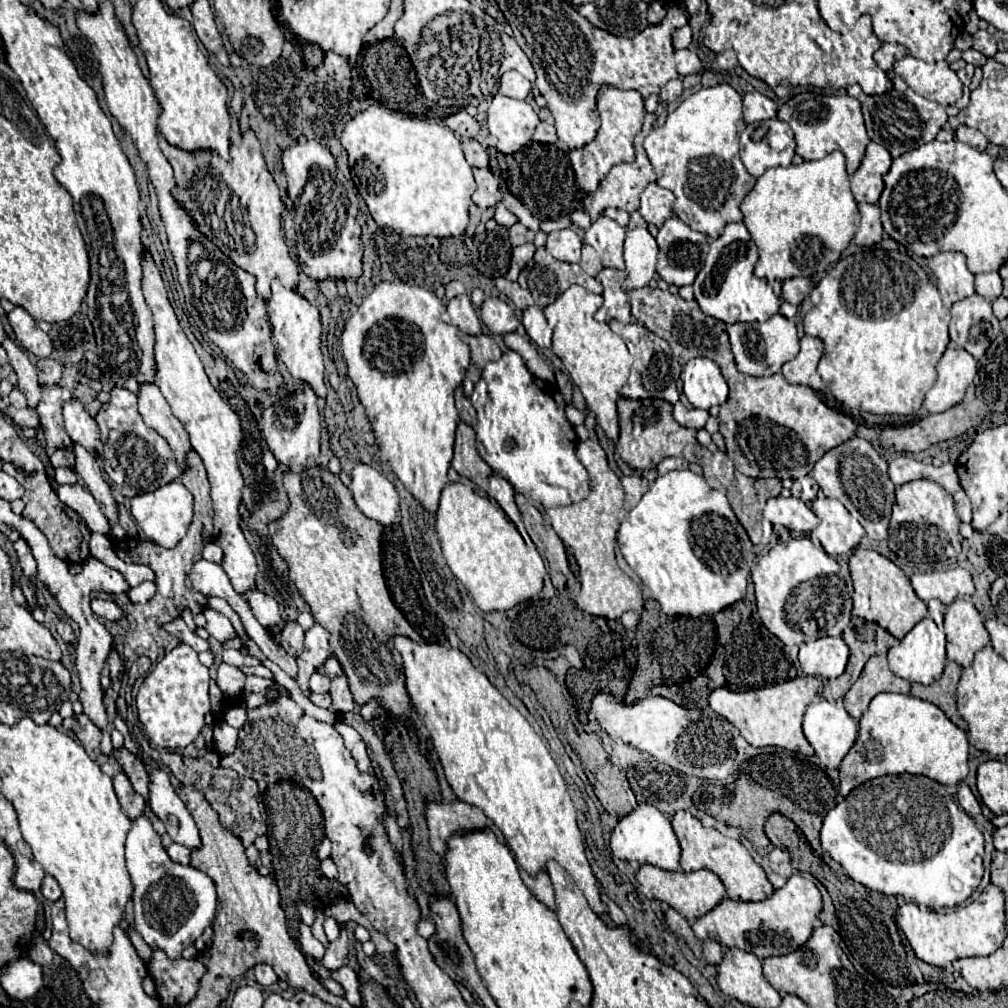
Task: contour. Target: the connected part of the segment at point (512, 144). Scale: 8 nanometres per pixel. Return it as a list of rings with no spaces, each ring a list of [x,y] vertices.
[[[497,93],[489,103],[487,125],[493,147],[509,155],[531,143],[535,127],[539,125],[539,117],[529,103]]]

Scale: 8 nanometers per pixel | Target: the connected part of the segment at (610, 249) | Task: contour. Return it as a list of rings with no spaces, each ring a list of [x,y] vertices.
[[[601,215],[595,223],[591,223],[591,227],[585,229],[583,237],[583,243],[591,245],[599,253],[603,267],[615,267],[615,269],[625,267],[623,241],[625,241],[625,229],[605,215]]]

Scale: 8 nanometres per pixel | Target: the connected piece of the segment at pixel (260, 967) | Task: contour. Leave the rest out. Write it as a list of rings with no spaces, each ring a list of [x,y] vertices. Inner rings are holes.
[[[259,963],[253,967],[253,973],[255,973],[255,981],[263,987],[271,987],[273,983],[277,983],[277,975],[273,971],[273,967],[267,965],[267,963]]]

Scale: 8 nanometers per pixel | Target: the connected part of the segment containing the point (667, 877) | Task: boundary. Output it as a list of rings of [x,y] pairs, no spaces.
[[[643,865],[637,873],[637,883],[641,885],[641,893],[647,899],[659,899],[659,901],[669,903],[675,911],[679,911],[683,917],[687,917],[689,923],[693,923],[699,917],[703,917],[705,913],[709,913],[725,897],[723,881],[713,871],[707,871],[707,869],[693,871],[693,873],[685,873],[685,871],[671,873],[671,871],[653,867],[653,865]]]

